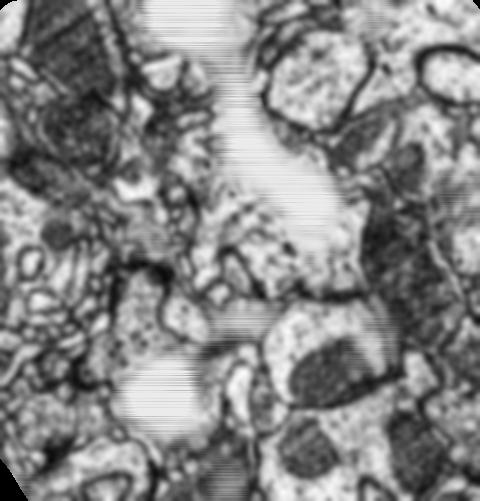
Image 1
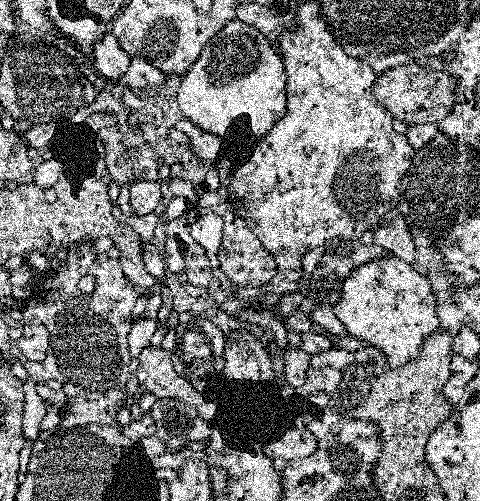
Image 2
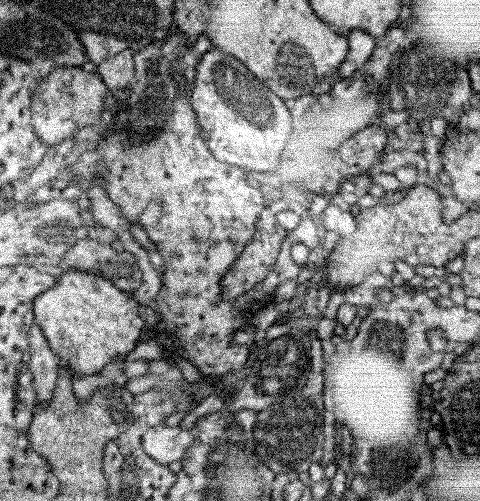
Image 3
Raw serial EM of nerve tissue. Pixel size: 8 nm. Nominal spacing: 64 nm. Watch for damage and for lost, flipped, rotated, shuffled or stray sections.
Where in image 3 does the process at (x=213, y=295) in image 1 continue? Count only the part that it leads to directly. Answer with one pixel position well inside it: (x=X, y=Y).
(x=289, y=221)

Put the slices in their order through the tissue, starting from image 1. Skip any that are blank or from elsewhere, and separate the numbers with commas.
1, 3, 2

